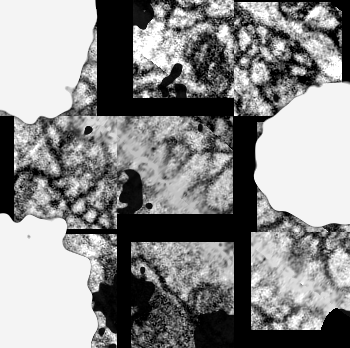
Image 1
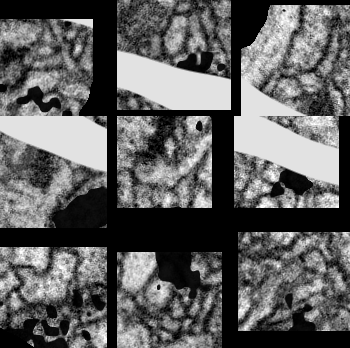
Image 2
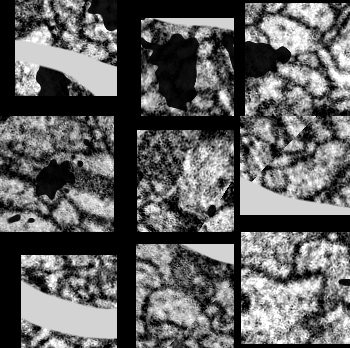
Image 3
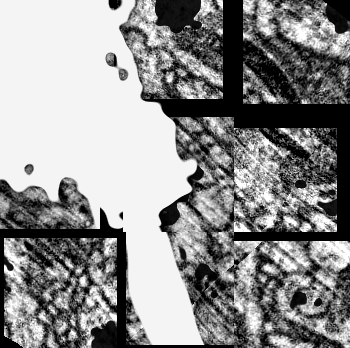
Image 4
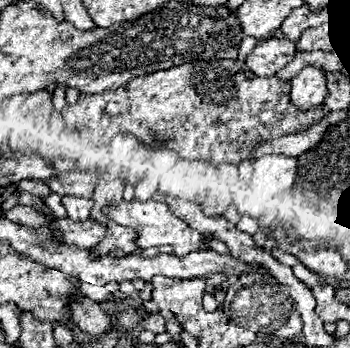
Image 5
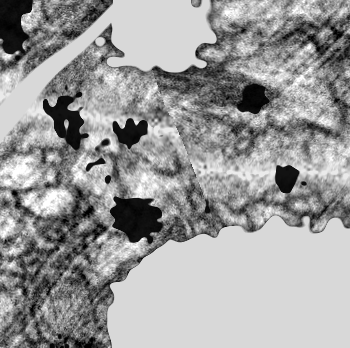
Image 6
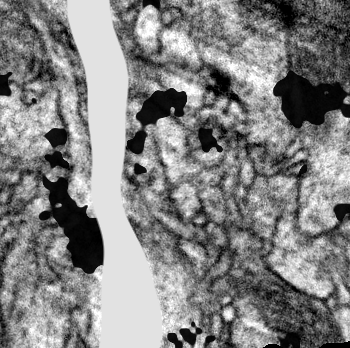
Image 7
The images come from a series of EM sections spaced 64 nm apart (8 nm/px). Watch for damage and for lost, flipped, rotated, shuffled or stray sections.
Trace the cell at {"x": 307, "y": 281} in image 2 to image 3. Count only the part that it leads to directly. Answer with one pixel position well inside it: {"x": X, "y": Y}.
{"x": 347, "y": 197}

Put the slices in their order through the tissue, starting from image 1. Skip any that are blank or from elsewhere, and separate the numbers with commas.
1, 7, 5, 4, 6, 3, 2

